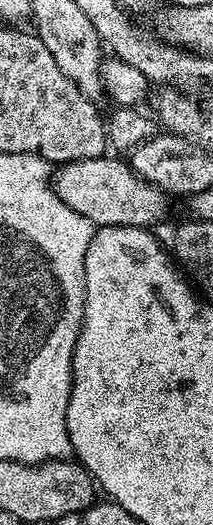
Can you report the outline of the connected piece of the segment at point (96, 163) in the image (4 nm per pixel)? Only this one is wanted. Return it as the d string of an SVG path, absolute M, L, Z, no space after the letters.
M106 154L99 158L73 160L52 173L53 193L75 214L83 214L97 228L131 226L152 229L169 212L170 197L162 188L139 178L124 159Z

